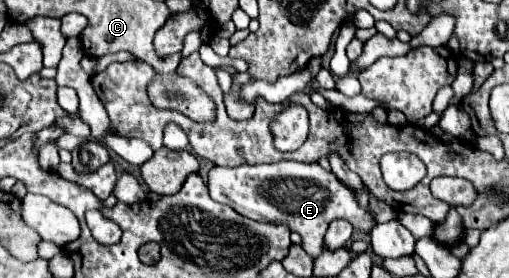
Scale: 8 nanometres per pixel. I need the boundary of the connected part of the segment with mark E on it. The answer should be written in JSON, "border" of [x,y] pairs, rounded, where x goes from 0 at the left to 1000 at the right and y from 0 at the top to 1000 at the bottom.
{"border":[[[530,586],[530,594],[472,594],[472,601],[417,601],[409,622],[409,680],[413,709],[428,730],[452,737],[472,773],[511,795],[511,802],[542,802],[562,809],[570,831],[582,831],[593,853],[593,896],[609,924],[625,924],[637,903],[637,838],[656,788],[680,788],[703,838],[727,838],[735,809],[735,781],[719,759],[695,680],[676,665],[652,615],[633,608],[625,586],[593,594],[593,586]]]}

